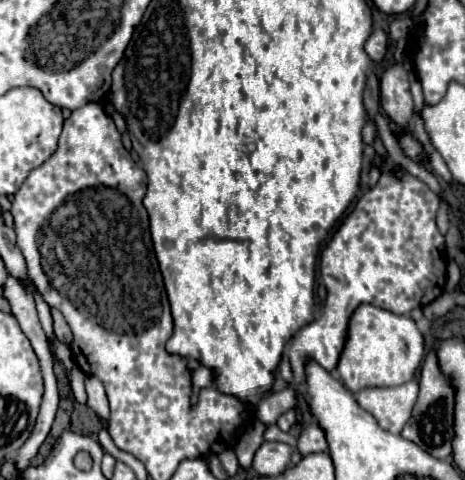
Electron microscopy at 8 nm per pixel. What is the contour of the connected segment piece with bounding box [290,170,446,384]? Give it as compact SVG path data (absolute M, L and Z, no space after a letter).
M382 170L382 176L374 188L364 192L364 196L356 202L354 210L344 216L340 226L336 228L332 240L320 254L320 278L328 290L326 304L322 316L300 328L296 340L292 342L290 362L294 370L294 382L304 384L304 362L314 358L322 368L334 370L338 364L338 356L342 352L346 340L348 318L358 304L376 304L394 314L408 314L414 308L422 308L436 300L444 292L446 282L446 240L436 228L436 212L440 200L438 196L416 176L402 170L402 176L396 172Z

